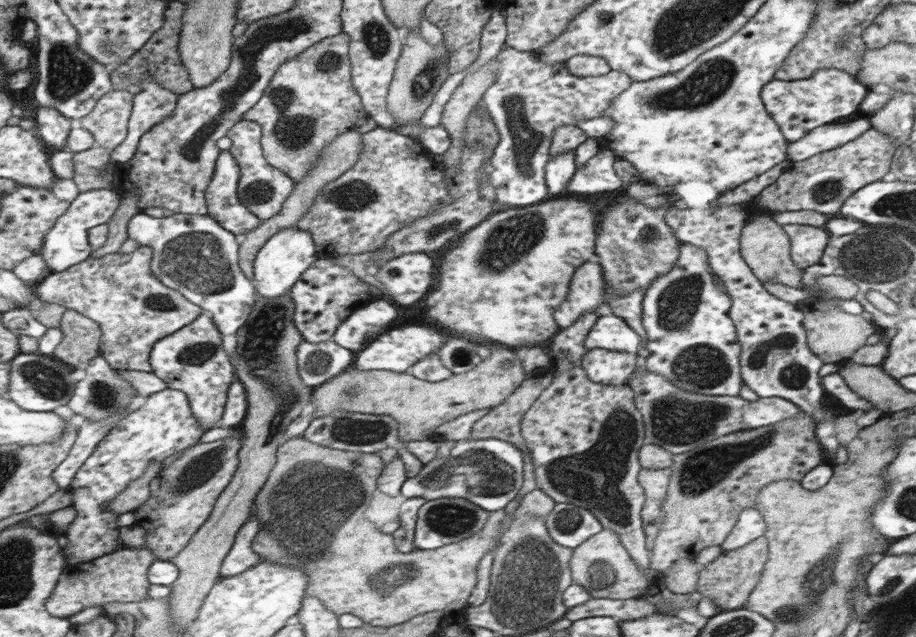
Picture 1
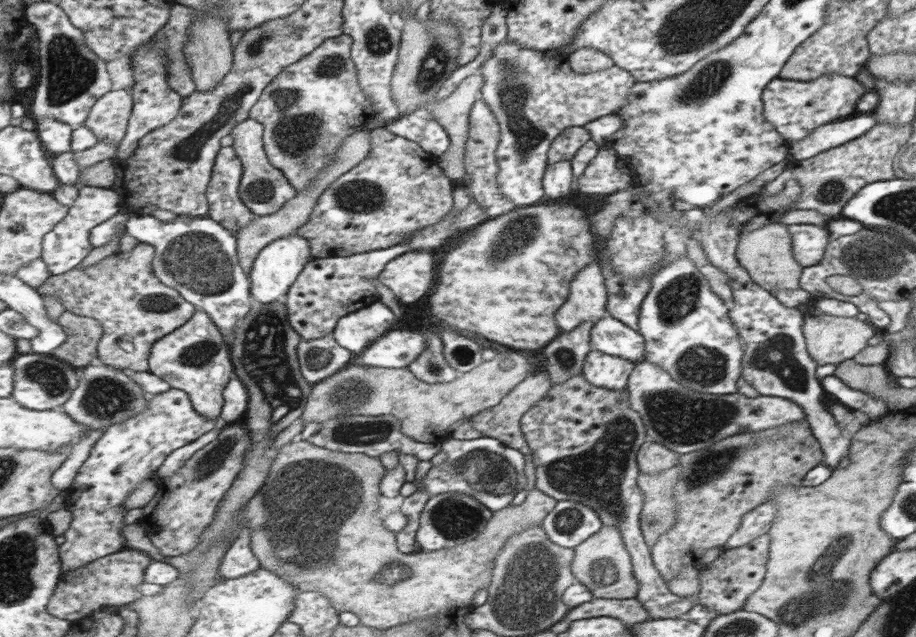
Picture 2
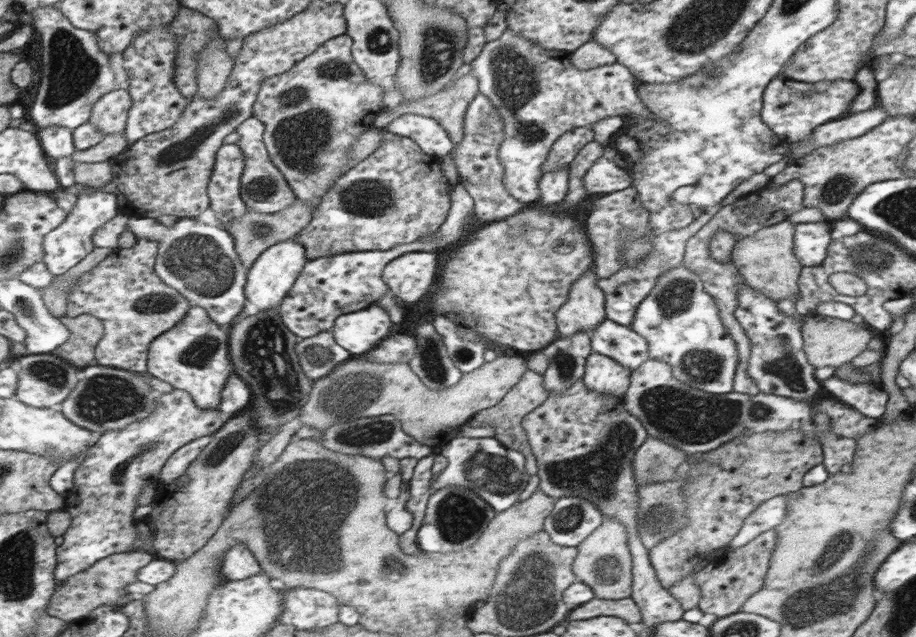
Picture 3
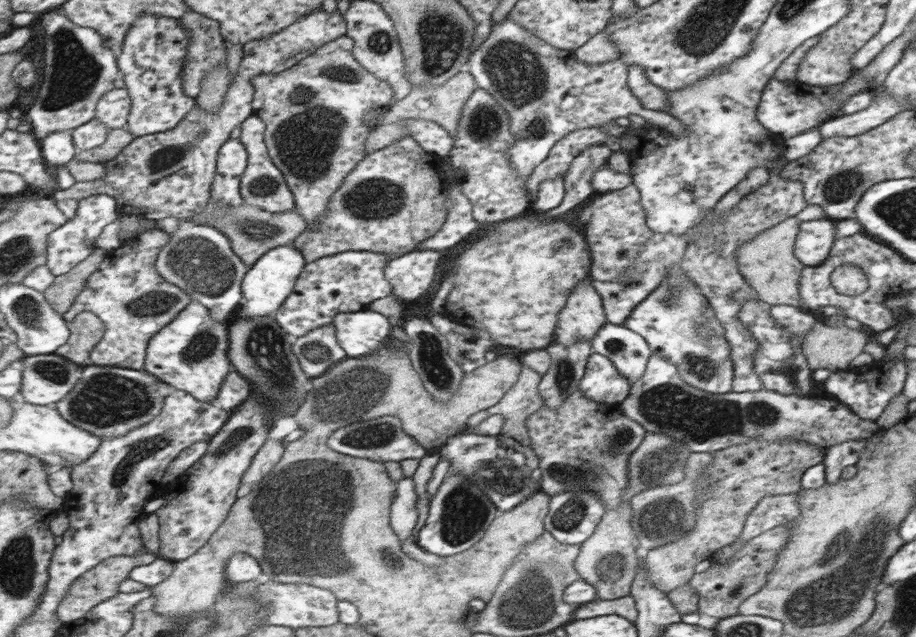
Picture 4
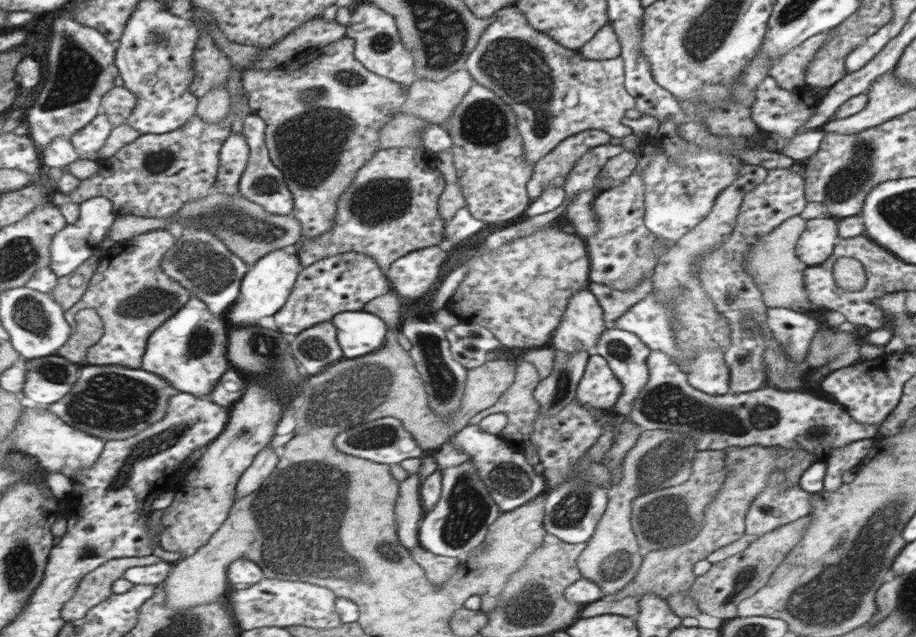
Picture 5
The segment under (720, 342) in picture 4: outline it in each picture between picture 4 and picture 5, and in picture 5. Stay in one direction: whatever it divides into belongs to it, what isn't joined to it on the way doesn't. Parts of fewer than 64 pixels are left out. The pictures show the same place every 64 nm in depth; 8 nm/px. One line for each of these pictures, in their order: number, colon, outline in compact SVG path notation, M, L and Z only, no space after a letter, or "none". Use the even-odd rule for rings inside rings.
5: M647 294L643 300L631 306L621 318L607 322L607 330L617 328L631 332L643 344L647 344L649 350L661 350L675 360L675 356L679 356L681 352L677 350L677 340L671 330L671 316L673 312L669 308L659 304L655 296ZM701 352L681 370L687 374L689 384L707 396L727 396L731 378L723 352Z

